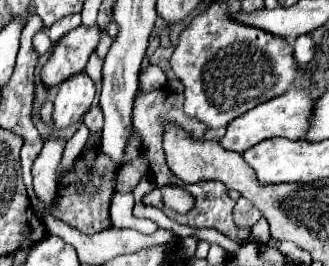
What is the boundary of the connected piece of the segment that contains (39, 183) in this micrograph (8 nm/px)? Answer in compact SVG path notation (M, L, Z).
M50 138L44 142L40 156L34 162L34 190L36 196L52 208L56 200L57 178L56 168L62 160L62 152L66 146L66 138Z

